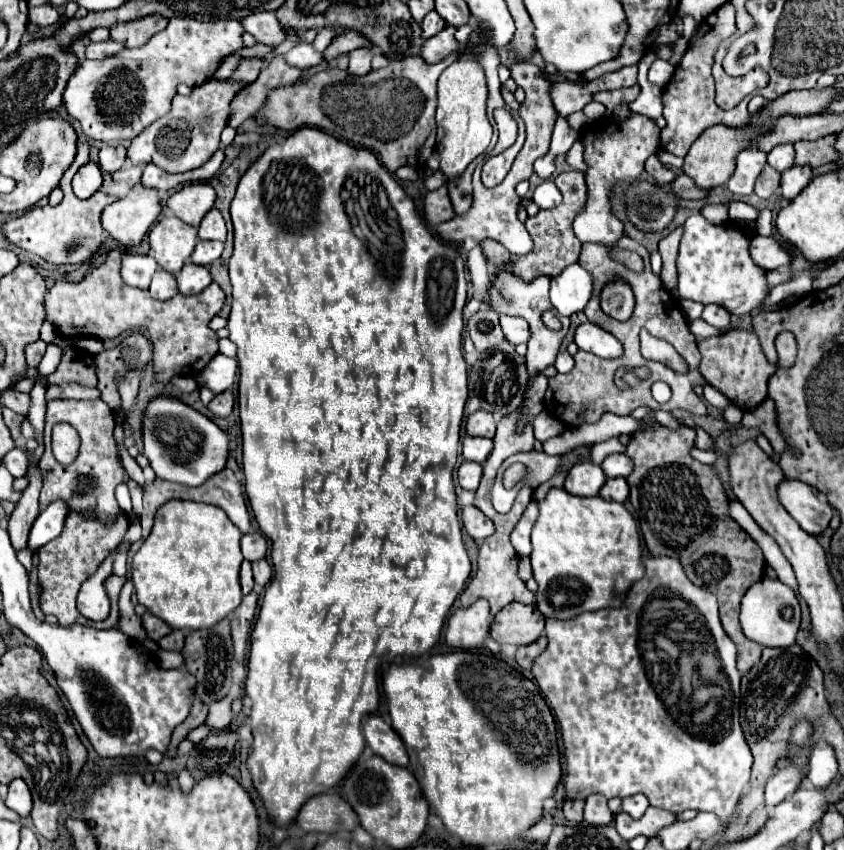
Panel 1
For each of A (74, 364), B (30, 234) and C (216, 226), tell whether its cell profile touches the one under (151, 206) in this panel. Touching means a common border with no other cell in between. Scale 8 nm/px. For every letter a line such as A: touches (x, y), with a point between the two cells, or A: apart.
A: apart
B: touches (102, 211)
C: apart

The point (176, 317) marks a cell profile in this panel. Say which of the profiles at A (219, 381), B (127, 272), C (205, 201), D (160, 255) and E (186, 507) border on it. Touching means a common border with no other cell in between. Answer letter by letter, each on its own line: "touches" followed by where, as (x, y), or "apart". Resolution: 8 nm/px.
A: touches (206, 364)
B: touches (124, 281)
C: apart
D: apart
E: apart

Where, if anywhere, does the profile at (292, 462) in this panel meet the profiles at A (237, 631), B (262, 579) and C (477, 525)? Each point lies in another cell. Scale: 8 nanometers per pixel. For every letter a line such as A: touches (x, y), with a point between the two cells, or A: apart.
A: touches (251, 630)
B: touches (273, 575)
C: touches (460, 519)

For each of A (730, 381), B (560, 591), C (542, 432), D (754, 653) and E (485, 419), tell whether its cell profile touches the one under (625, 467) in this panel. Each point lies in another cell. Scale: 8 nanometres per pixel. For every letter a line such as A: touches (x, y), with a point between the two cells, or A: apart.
A: apart
B: touches (603, 471)
C: apart
D: touches (632, 462)
E: apart

